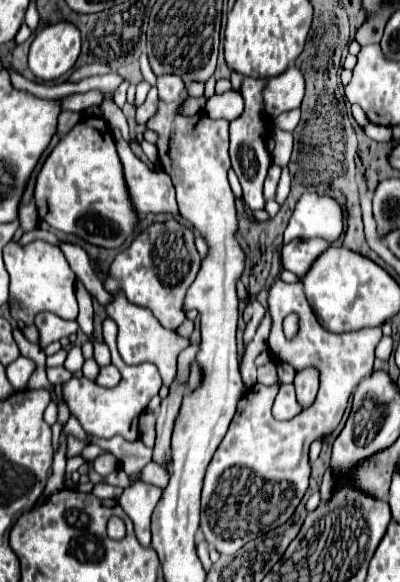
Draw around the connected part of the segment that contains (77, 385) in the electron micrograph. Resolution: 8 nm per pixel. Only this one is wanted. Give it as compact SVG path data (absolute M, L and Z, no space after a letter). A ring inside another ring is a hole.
M106 318L102 323L103 339L111 349L111 363L123 375L121 383L117 387L113 387L113 389L105 389L105 387L99 387L95 381L87 379L87 377L71 377L69 381L63 383L63 401L67 403L71 413L103 413L103 417L115 419L115 431L113 431L113 427L109 427L109 439L113 435L121 435L121 431L123 431L127 441L135 441L139 437L137 419L145 411L145 407L151 401L151 397L158 395L161 389L161 376L157 365L153 365L153 363L145 362L139 363L139 365L123 363L123 359L121 359L117 349L117 333L117 323L113 319Z

